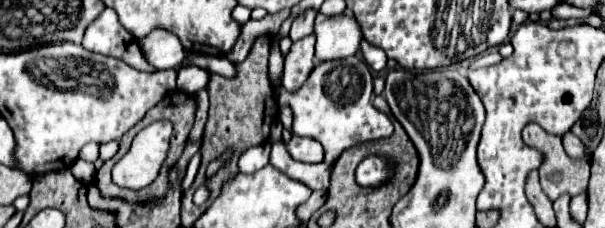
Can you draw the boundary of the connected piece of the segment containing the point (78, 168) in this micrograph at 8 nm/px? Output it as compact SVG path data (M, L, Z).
M76 160L74 166L72 166L72 174L82 180L84 184L90 184L94 180L94 166L92 164L86 164L84 160Z

